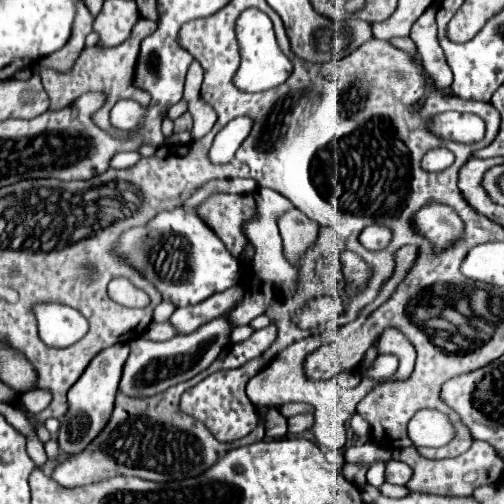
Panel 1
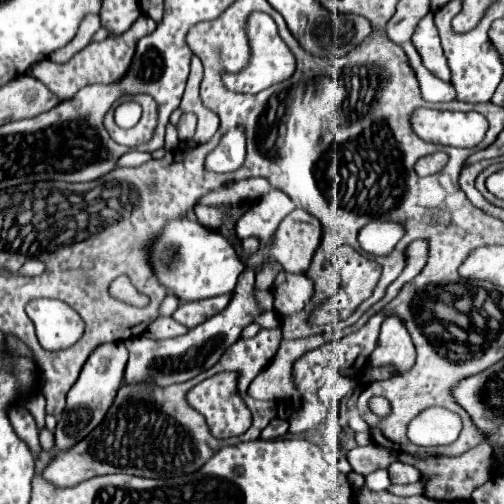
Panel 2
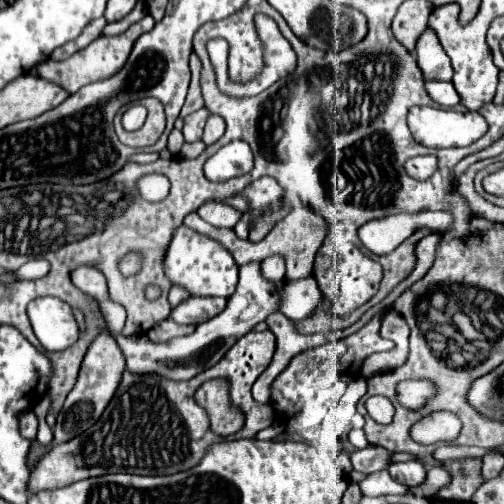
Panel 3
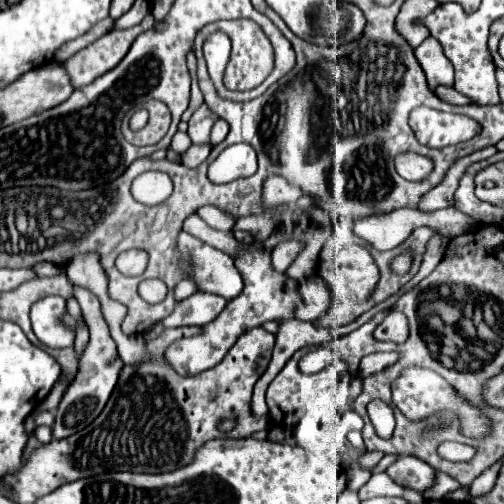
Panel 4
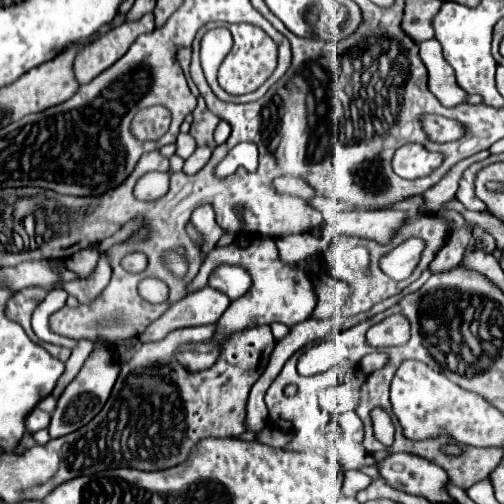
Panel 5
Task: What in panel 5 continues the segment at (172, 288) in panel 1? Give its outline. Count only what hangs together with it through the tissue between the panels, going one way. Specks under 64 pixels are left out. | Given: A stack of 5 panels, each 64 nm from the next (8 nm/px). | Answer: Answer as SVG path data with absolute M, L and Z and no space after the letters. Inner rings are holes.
M220 266L210 274L208 286L218 288L224 292L230 300L236 300L244 296L252 286L252 276L242 266Z

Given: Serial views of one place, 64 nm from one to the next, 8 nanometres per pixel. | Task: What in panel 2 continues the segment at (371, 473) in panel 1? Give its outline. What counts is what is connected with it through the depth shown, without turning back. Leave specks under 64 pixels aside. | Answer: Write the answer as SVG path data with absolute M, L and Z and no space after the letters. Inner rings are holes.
M376 470L376 472L368 474L364 480L366 480L364 486L368 490L372 490L372 492L384 492L384 490L388 490L392 486L390 476L388 476L388 470Z

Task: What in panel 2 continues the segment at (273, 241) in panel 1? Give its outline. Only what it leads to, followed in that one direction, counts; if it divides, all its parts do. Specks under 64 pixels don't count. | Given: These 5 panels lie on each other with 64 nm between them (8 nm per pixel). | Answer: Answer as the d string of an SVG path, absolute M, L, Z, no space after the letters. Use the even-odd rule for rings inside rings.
M270 192L262 200L250 206L242 214L242 218L236 222L236 234L238 236L258 236L260 242L268 242L278 228L278 222L292 212L296 206L284 192ZM282 272L274 282L274 310L280 314L296 314L306 308L312 298L312 280L302 274Z

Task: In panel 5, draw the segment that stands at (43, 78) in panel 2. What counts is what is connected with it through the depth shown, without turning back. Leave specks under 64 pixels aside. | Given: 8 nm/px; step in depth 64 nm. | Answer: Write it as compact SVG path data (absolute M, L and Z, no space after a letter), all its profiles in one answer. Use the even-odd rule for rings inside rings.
M146 14L146 18L124 22L120 28L114 28L100 36L94 44L86 46L74 62L74 72L80 84L88 84L116 60L120 60L130 44L140 36L154 30L154 14Z

